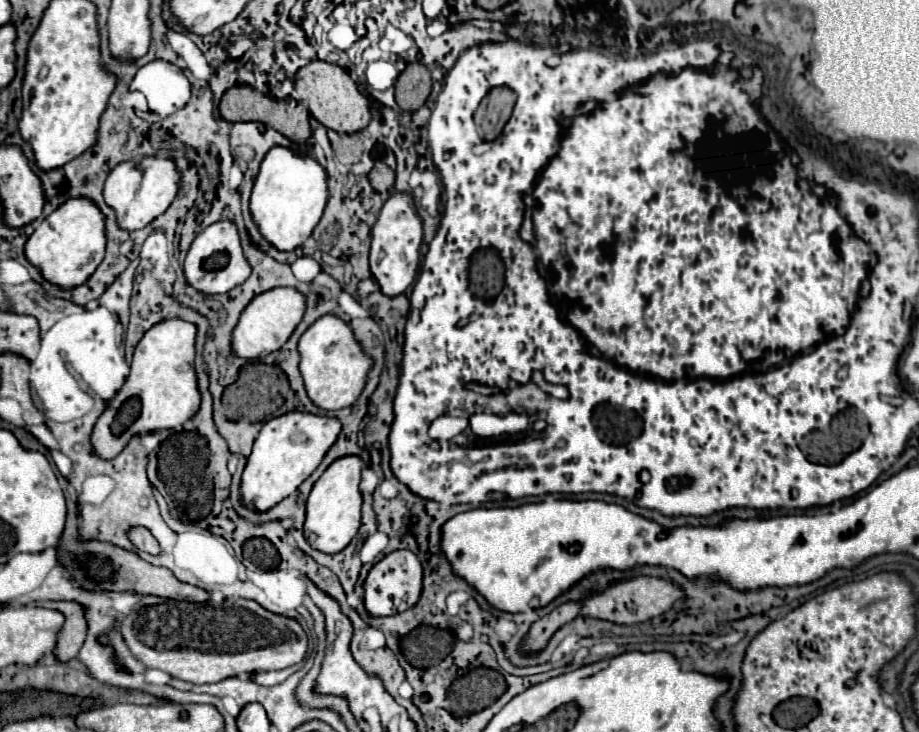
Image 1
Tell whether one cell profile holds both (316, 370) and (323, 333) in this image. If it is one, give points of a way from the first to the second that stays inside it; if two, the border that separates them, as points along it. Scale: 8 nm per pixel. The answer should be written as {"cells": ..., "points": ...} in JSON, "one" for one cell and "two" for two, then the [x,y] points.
{"cells":"one","points":[[315,352]]}

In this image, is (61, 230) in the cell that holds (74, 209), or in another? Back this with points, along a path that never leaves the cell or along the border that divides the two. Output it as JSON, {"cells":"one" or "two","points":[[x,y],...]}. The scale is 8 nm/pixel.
{"cells":"one","points":[[66,220]]}

